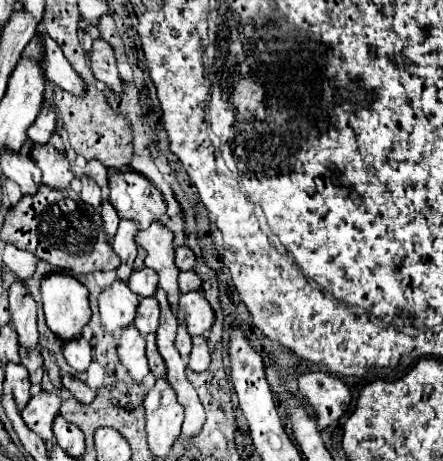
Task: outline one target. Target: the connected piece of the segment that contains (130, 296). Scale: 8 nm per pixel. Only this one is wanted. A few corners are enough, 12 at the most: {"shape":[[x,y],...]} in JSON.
{"shape":[[114,281],[98,297],[106,333],[132,325],[138,295]]}

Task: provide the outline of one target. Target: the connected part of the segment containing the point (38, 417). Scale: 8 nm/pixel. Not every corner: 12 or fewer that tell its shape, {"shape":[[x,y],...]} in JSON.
{"shape":[[42,391],[28,401],[22,419],[50,441],[60,397]]}

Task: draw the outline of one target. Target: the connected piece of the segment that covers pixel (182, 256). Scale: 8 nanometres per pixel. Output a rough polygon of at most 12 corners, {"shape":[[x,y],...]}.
{"shape":[[176,247],[176,267],[190,271],[196,257],[190,247]]}

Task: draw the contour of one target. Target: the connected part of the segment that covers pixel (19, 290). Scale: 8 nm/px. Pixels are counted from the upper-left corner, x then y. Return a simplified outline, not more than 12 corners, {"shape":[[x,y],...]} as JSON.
{"shape":[[22,283],[10,287],[20,347],[38,343],[36,303]]}

